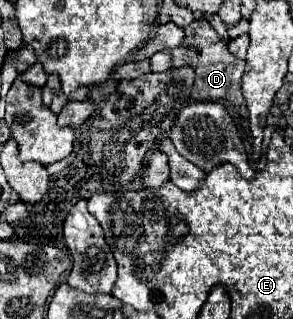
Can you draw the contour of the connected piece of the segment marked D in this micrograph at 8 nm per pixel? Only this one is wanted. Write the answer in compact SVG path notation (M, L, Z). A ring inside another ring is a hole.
M206 19L192 21L184 29L184 33L186 33L186 39L182 41L180 47L166 49L166 51L154 53L150 57L152 71L168 71L172 67L190 65L196 71L196 79L194 79L194 87L192 87L192 99L196 99L196 101L226 101L226 103L232 103L230 107L240 117L246 117L248 109L246 109L242 93L240 93L240 77L244 73L244 61L230 55L228 47L218 39L216 31L210 27L210 23Z

